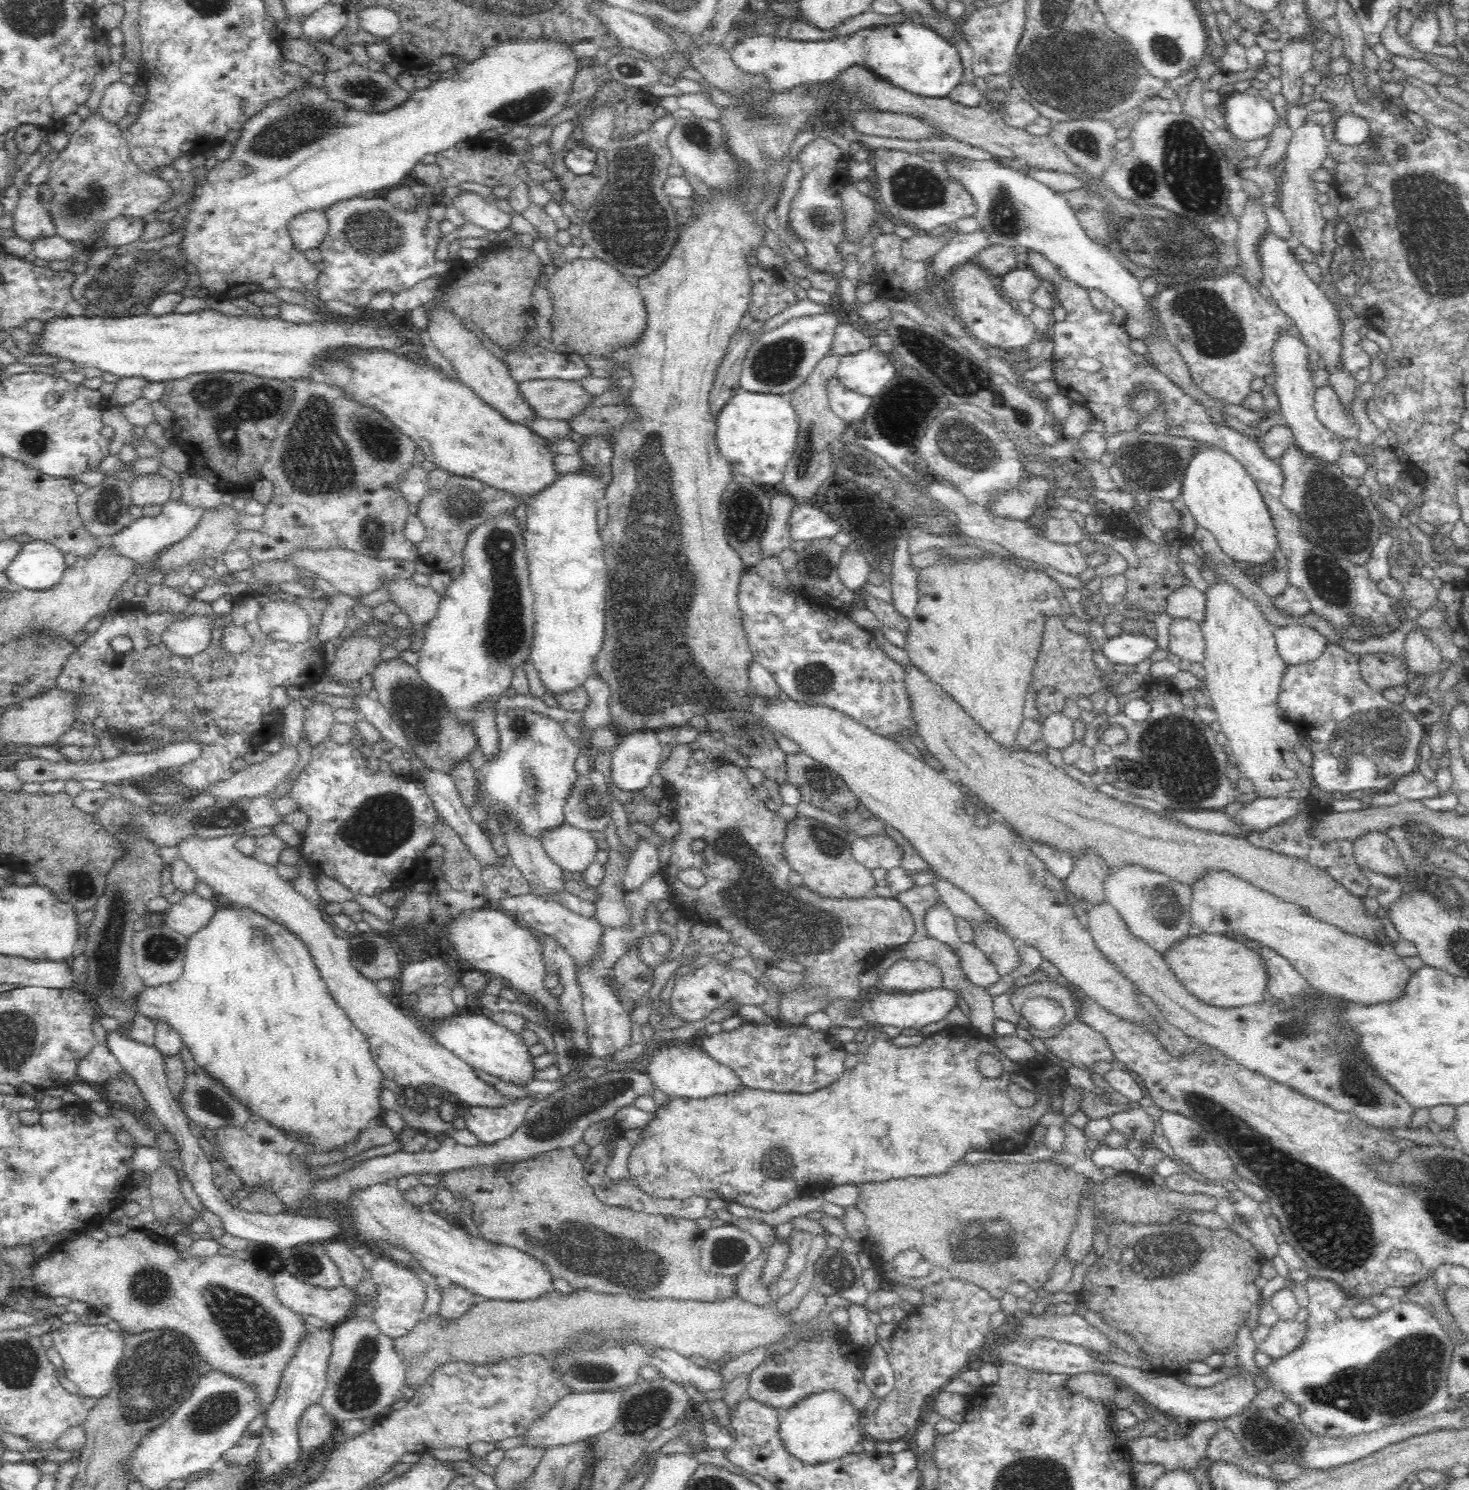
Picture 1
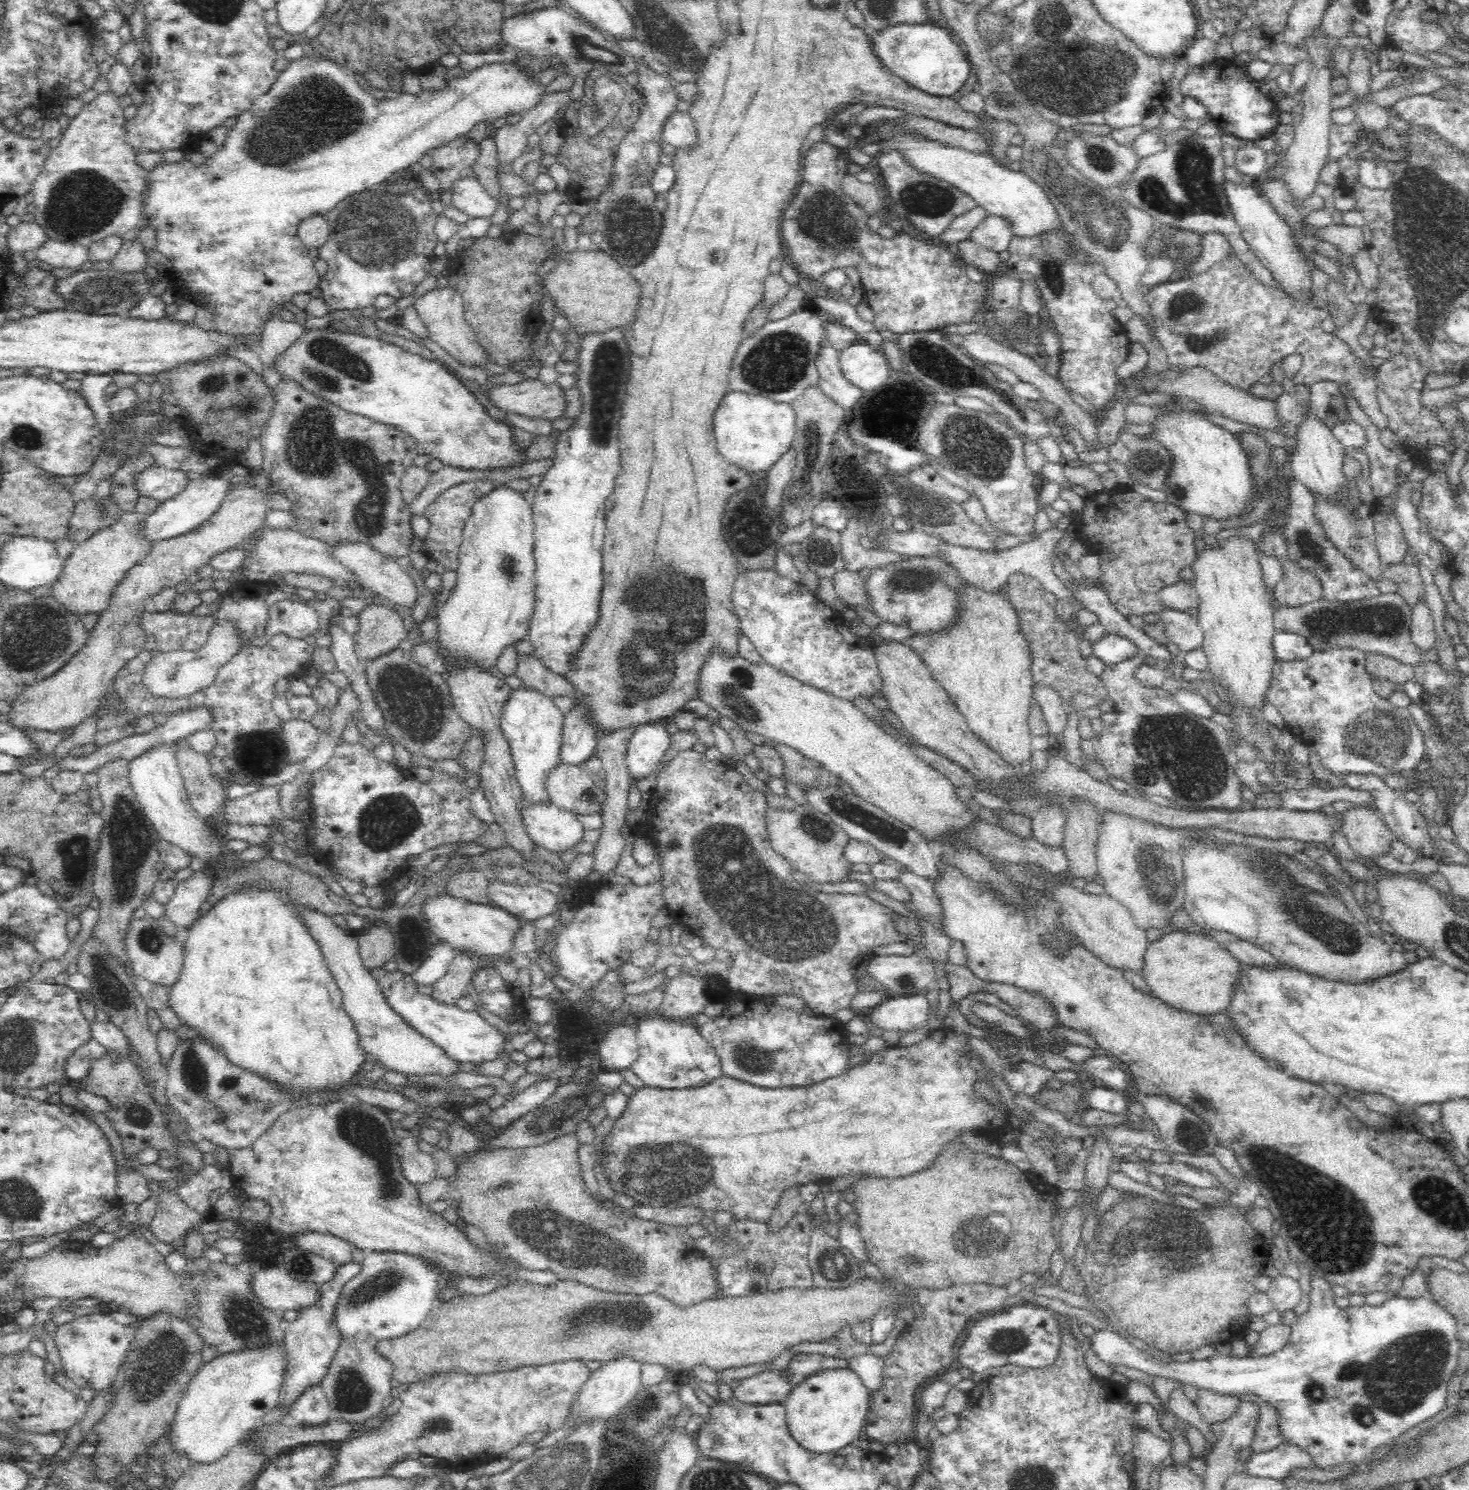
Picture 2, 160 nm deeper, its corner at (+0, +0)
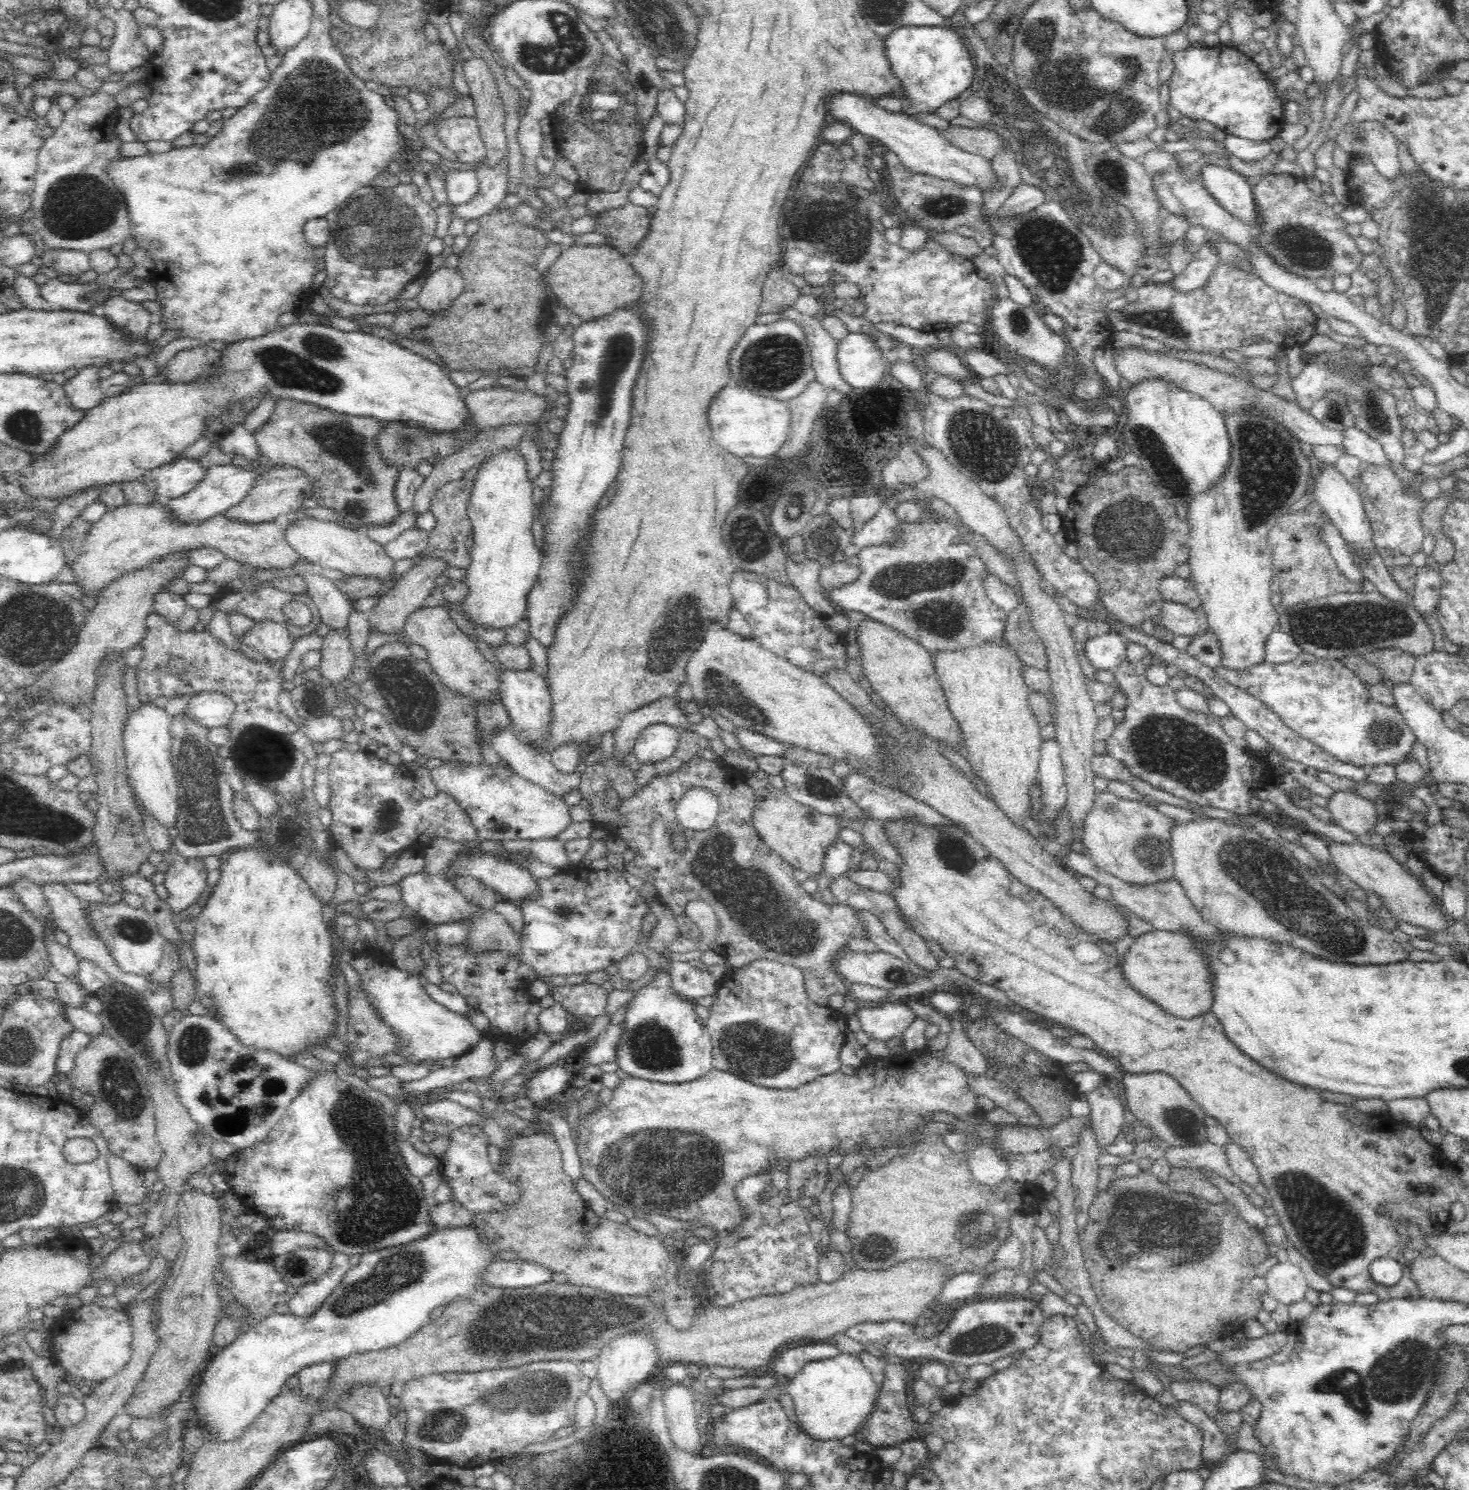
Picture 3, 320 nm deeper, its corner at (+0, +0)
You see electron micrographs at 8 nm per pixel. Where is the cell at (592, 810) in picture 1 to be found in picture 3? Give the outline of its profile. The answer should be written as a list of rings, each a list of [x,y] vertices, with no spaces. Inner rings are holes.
[[[500,730],[492,738],[492,747],[498,755],[512,763],[514,772],[532,784],[540,785],[558,798],[568,796],[580,788],[580,772],[562,772],[552,763],[549,755],[540,755],[514,738],[511,730]]]

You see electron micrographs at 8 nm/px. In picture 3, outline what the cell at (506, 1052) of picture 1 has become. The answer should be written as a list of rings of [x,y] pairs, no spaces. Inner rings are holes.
[[[360,956],[348,964],[360,975],[361,983],[370,993],[370,1001],[382,1013],[384,1021],[404,1035],[406,1050],[402,1058],[413,1061],[460,1058],[489,1037],[489,1031],[480,1030],[466,1013],[454,1012],[438,1003],[419,984],[416,975],[394,968],[376,956]]]

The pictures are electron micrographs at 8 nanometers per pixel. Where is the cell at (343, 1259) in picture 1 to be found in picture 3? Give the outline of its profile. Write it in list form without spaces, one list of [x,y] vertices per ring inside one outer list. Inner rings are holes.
[[[292,1230],[277,1231],[270,1239],[270,1249],[274,1255],[283,1255],[298,1248],[313,1248],[314,1250],[328,1250],[336,1252],[328,1245],[326,1239],[309,1232],[296,1232]]]

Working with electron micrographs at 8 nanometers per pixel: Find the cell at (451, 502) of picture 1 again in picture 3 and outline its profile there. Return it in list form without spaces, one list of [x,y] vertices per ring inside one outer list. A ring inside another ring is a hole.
[[[461,478],[453,480],[440,488],[431,499],[430,512],[435,516],[435,527],[427,532],[427,547],[425,556],[439,558],[444,564],[452,568],[466,568],[469,558],[466,553],[466,536],[470,534],[471,524],[467,515],[467,506],[473,496],[474,479]]]

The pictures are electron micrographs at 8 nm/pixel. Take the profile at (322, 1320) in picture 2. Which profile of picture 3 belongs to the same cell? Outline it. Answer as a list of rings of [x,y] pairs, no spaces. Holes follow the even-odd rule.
[[[337,1251],[332,1253],[330,1270],[316,1280],[298,1287],[296,1296],[288,1300],[289,1314],[298,1319],[314,1317],[318,1308],[326,1302],[326,1298],[334,1292],[334,1289],[352,1268],[348,1257],[346,1253]]]

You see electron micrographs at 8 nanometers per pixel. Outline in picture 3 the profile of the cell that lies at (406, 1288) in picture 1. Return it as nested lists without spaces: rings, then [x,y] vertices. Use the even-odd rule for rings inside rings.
[[[468,1225],[452,1230],[439,1229],[410,1244],[365,1252],[358,1265],[346,1273],[314,1317],[298,1319],[290,1314],[265,1316],[256,1326],[236,1336],[234,1342],[214,1351],[194,1385],[192,1424],[205,1435],[205,1442],[233,1442],[285,1392],[286,1381],[300,1369],[312,1364],[336,1362],[350,1354],[392,1347],[407,1340],[431,1322],[430,1314],[434,1308],[475,1291],[478,1286],[477,1272],[496,1259],[489,1255],[488,1249],[488,1243],[480,1239],[473,1226]]]

